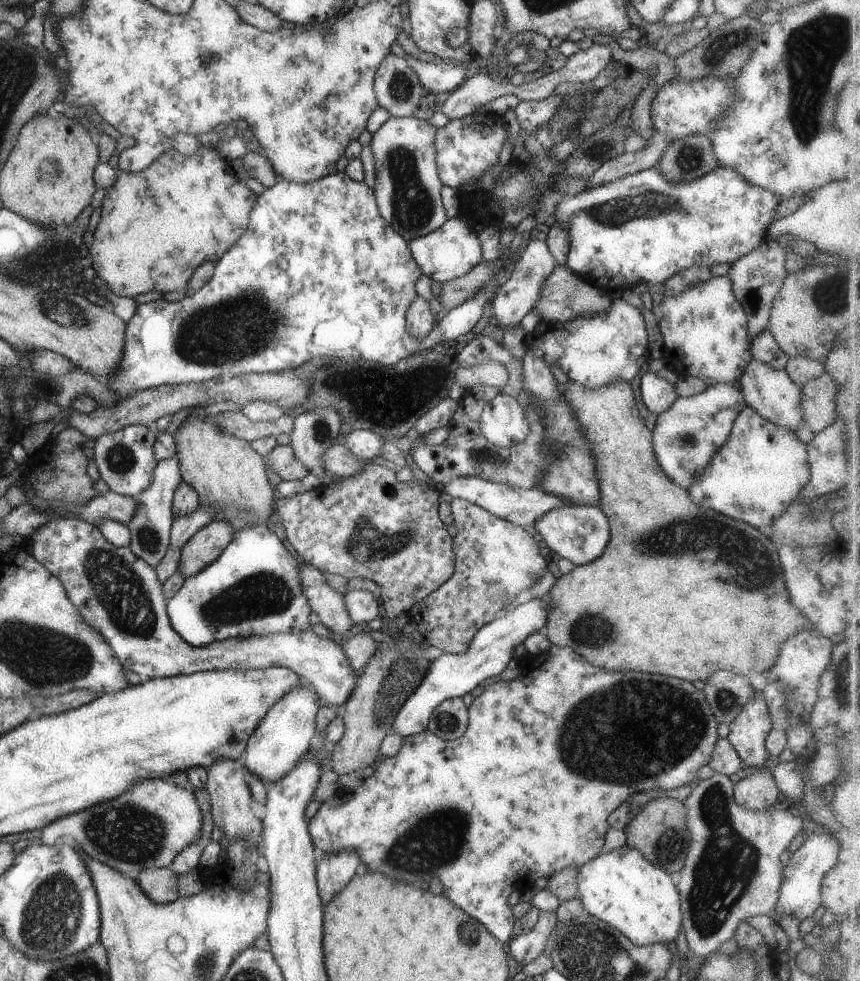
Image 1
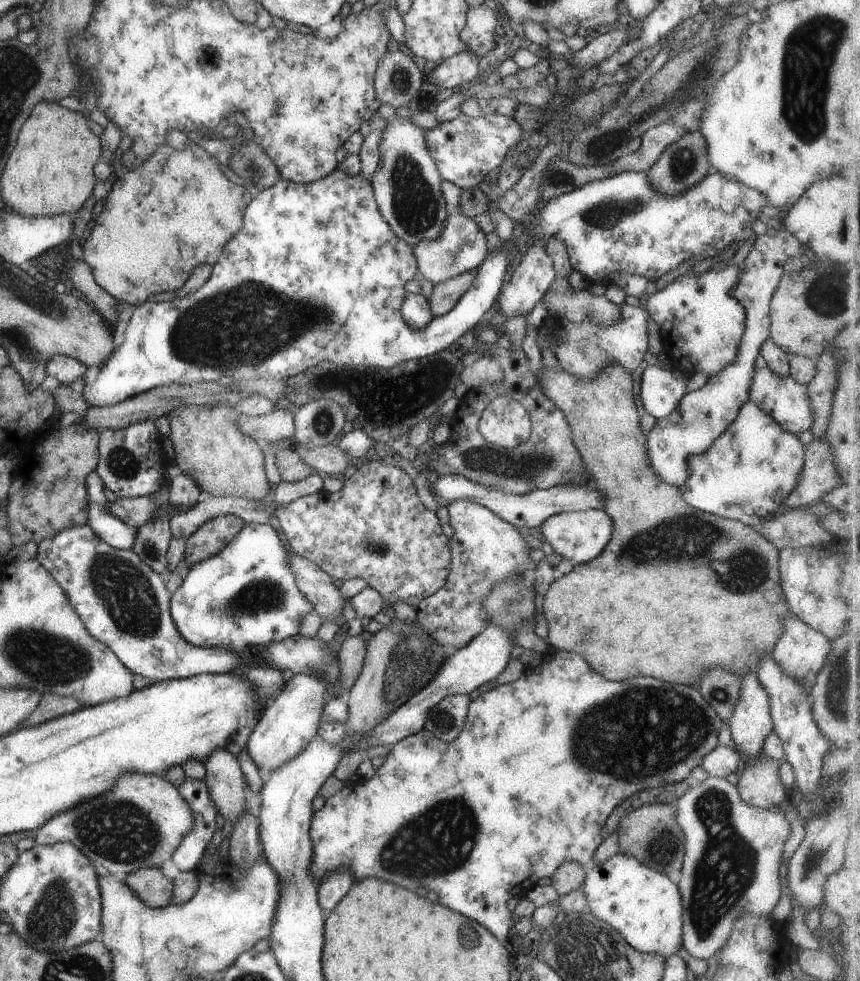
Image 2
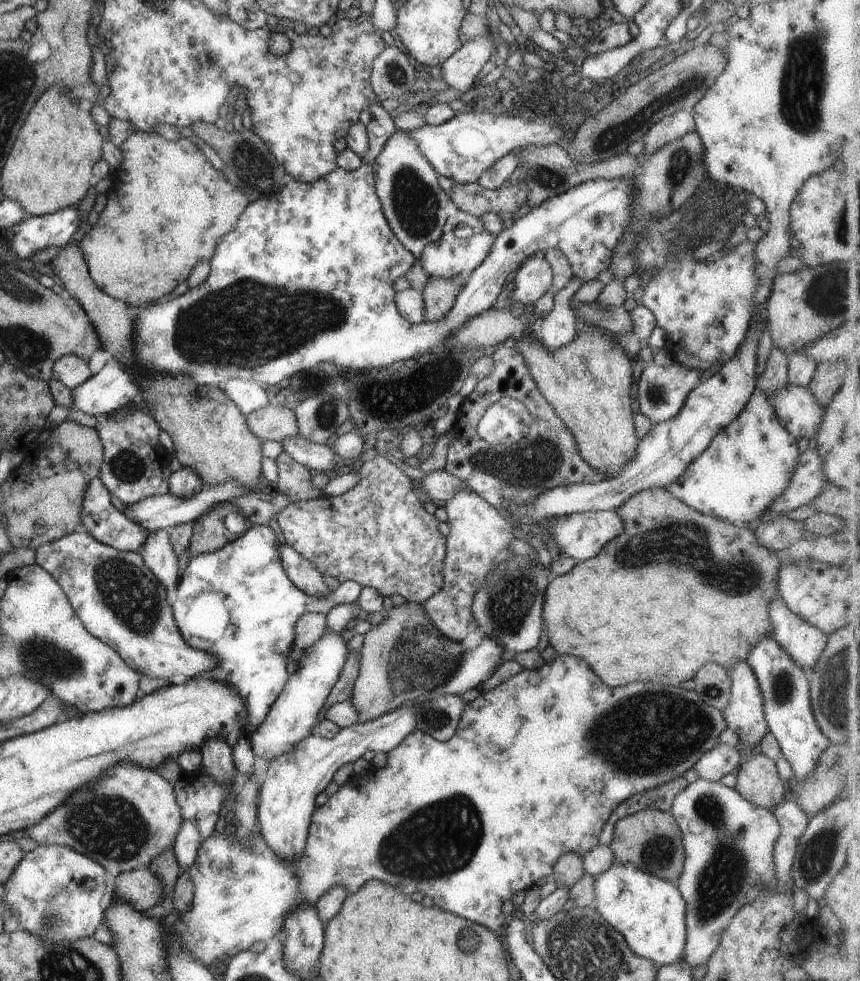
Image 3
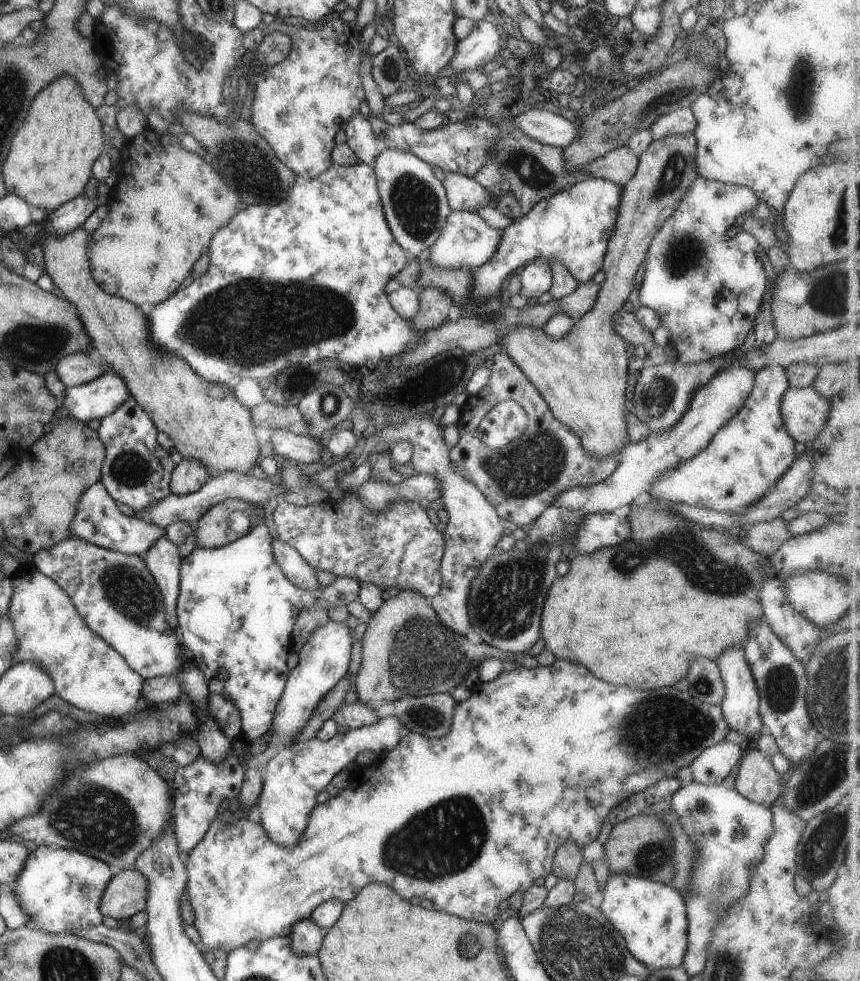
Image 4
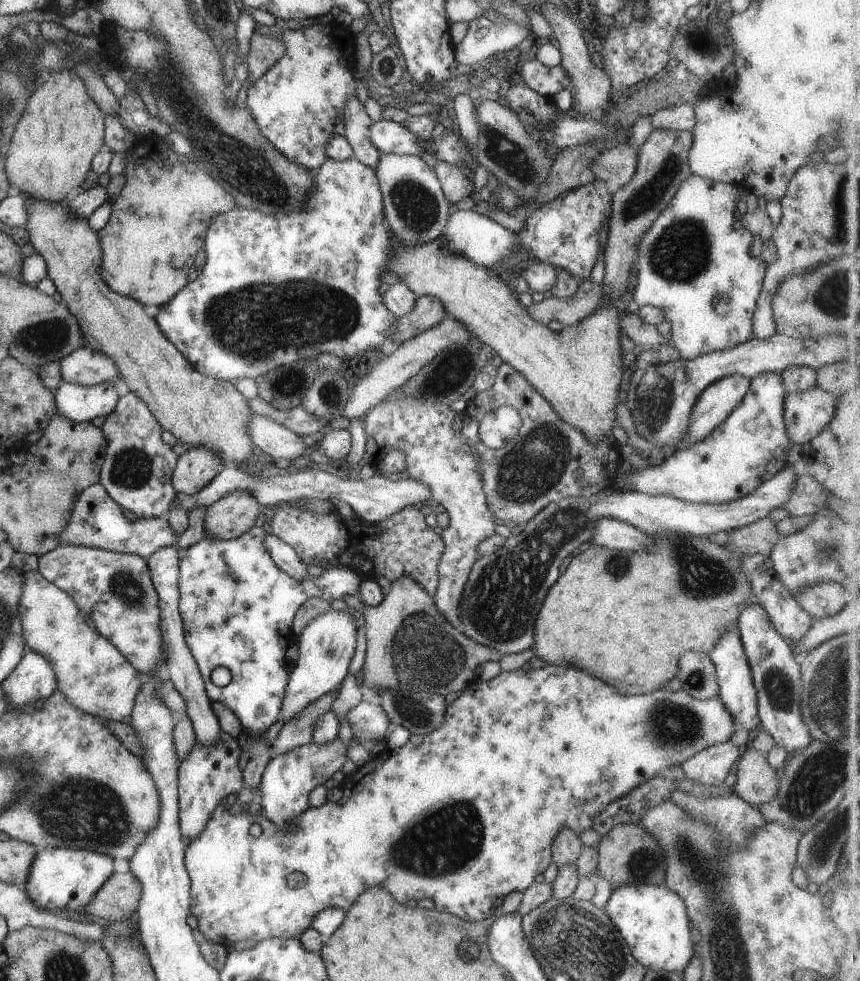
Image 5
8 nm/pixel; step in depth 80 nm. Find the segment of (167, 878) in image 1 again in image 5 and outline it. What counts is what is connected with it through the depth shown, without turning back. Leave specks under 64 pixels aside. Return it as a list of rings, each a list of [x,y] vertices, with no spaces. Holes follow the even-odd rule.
[[[129,872],[112,873],[93,894],[91,902],[81,908],[81,913],[107,921],[125,920],[137,911],[139,892],[141,886],[135,876]]]

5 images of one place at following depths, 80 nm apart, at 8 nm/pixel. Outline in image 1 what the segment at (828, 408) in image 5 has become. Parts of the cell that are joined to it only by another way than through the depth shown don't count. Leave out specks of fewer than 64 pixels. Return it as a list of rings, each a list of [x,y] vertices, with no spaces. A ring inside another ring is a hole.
[[[752,358],[745,366],[740,378],[740,383],[742,384],[741,396],[745,400],[745,405],[751,406],[759,416],[763,416],[773,425],[792,431],[803,425],[801,408],[799,408],[801,388],[789,378],[784,370],[775,370],[770,368],[769,365]]]

